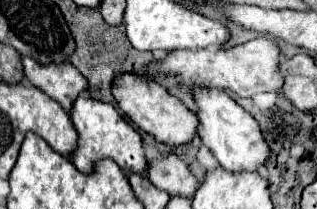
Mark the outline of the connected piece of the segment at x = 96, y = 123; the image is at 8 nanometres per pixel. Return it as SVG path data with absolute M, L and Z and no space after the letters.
M78 96L76 102L74 102L74 108L70 112L70 118L78 130L78 148L76 152L72 154L72 162L74 166L84 172L84 174L90 174L94 172L94 164L104 160L104 158L110 158L114 160L126 174L148 174L148 168L150 162L144 154L144 144L142 144L142 138L140 134L116 112L114 106L106 104L106 102L100 102L100 100L92 100L88 96Z

